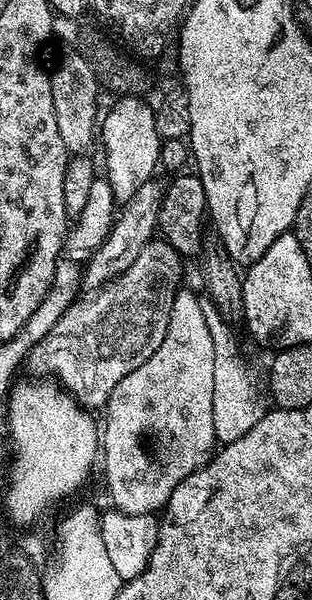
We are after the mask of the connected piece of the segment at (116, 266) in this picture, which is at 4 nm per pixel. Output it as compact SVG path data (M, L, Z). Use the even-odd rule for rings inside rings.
M152 177L145 181L131 199L122 206L111 226L110 234L105 243L94 250L83 267L82 282L90 288L96 289L106 285L115 277L119 277L133 265L138 255L147 244L152 242L152 235L156 234L159 222L160 207L167 194L168 180Z

